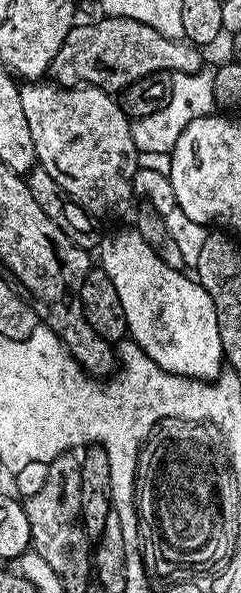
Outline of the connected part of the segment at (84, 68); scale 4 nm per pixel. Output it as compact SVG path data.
M107 16L101 19L101 22L88 22L85 26L73 25L66 40L62 40L62 48L58 48L50 67L51 77L56 77L61 87L87 84L119 92L134 84L134 80L142 80L142 76L161 72L194 73L202 66L201 47L187 40L162 36L162 32L154 32L154 28L138 20Z

